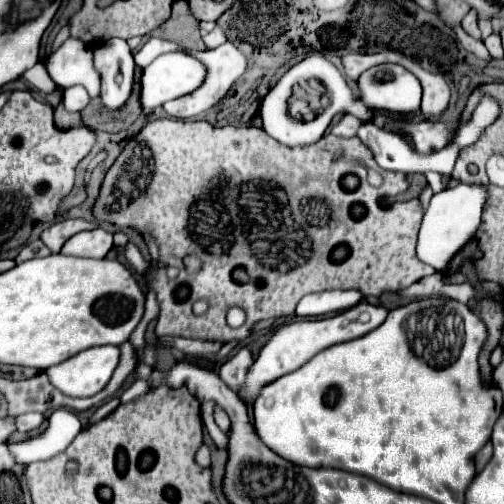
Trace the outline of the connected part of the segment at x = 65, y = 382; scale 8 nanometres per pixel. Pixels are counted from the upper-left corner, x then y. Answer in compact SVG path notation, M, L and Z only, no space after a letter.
M91 347L47 369L49 381L69 397L91 397L111 379L119 363L119 347Z

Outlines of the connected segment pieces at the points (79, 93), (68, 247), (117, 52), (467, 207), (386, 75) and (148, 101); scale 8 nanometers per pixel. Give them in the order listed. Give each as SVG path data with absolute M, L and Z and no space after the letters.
M79 85L69 87L63 93L63 103L65 103L67 111L81 111L81 109L85 109L89 105L89 101L91 101L89 93L85 91L85 87L79 87Z
M93 229L93 231L81 231L73 235L61 249L63 255L77 255L77 257L93 257L103 259L109 249L113 247L113 233L105 229Z
M109 39L95 51L95 69L101 73L101 105L119 111L133 91L135 61L127 41Z
M461 183L457 187L449 187L437 195L431 197L431 203L423 215L423 225L419 231L419 243L417 243L417 257L435 267L439 273L445 273L449 267L449 261L477 235L477 229L481 225L481 213L489 199L489 193L485 185L467 185Z
M377 65L359 77L361 99L369 109L413 113L421 103L421 83L403 65Z
M173 51L173 53L159 55L149 67L143 69L143 75L141 75L141 105L143 105L143 109L151 111L169 99L177 99L187 93L193 93L195 89L199 89L203 85L205 75L207 75L207 67L197 57L193 57L185 51Z

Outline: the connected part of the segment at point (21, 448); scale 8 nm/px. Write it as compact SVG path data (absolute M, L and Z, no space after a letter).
M57 409L49 417L49 429L45 433L21 443L11 443L9 449L15 455L17 463L31 465L35 461L45 461L61 453L81 429L81 421L73 411Z

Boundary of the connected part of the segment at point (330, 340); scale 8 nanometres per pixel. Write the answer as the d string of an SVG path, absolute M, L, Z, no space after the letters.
M361 301L355 307L343 311L335 317L315 319L315 321L295 321L295 323L279 327L273 333L273 337L269 339L269 343L261 349L257 361L251 365L249 377L245 377L245 385L241 385L241 401L245 401L245 403L255 401L255 397L263 385L267 385L269 381L275 381L277 377L283 377L285 373L299 369L311 357L315 357L315 353L319 353L331 345L337 345L337 343L359 339L359 337L367 335L369 331L377 329L387 319L387 313L389 311L381 305L371 305L367 301Z

